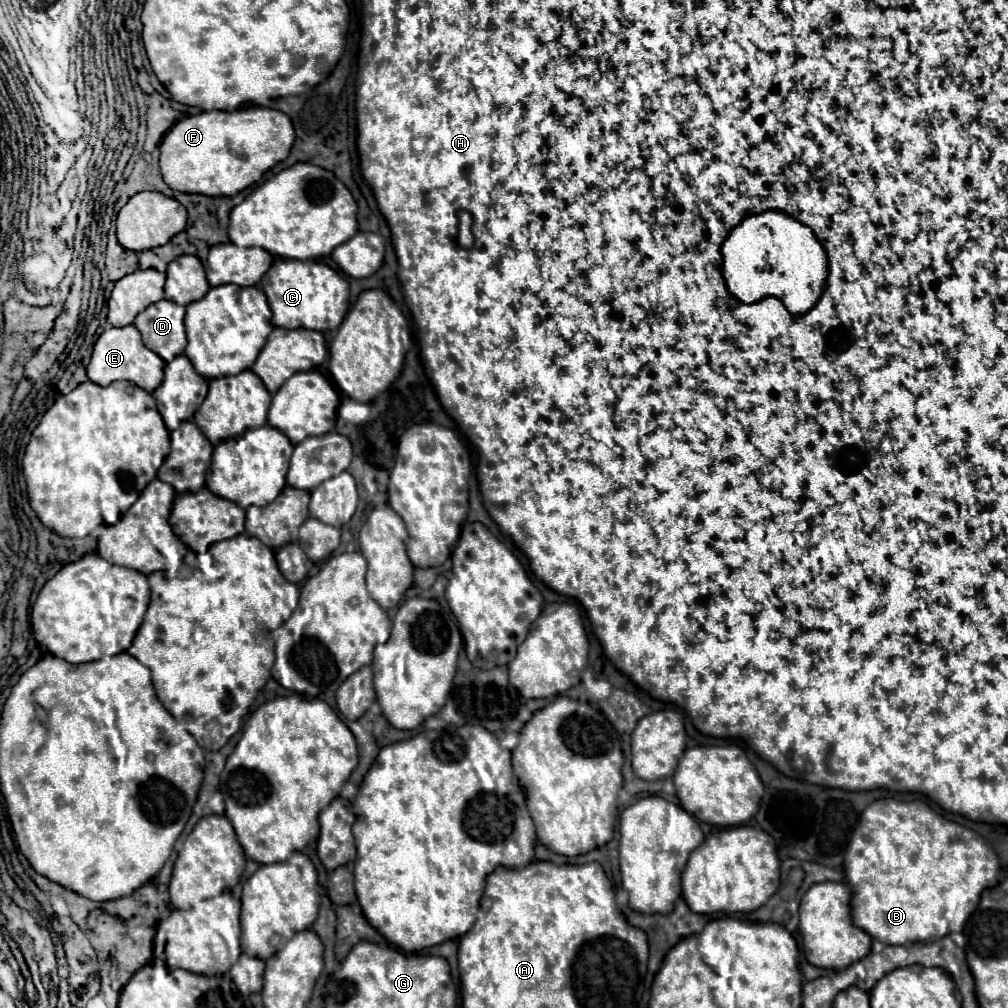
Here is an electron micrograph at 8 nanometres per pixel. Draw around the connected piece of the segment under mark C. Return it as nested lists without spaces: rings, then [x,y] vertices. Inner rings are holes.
[[[280,259],[262,277],[260,287],[268,297],[274,327],[334,331],[348,311],[348,281],[324,263]]]

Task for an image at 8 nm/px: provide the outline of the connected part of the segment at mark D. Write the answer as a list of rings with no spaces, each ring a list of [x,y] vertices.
[[[162,299],[152,303],[142,313],[138,313],[134,325],[142,333],[142,341],[150,351],[160,355],[164,361],[174,359],[184,353],[186,333],[184,333],[184,307]]]

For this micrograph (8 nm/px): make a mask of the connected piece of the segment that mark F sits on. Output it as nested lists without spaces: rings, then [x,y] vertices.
[[[250,107],[242,111],[204,111],[182,117],[160,145],[160,169],[174,191],[208,197],[236,195],[256,183],[270,167],[288,157],[294,143],[290,117],[276,109]]]

